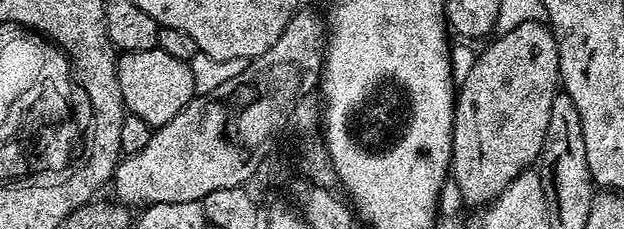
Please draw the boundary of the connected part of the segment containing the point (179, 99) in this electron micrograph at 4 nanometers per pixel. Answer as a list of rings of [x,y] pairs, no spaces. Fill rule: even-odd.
[[[158,48],[121,53],[117,59],[117,78],[126,110],[139,115],[143,123],[154,127],[171,123],[171,119],[183,112],[195,96],[190,62],[175,59]]]

